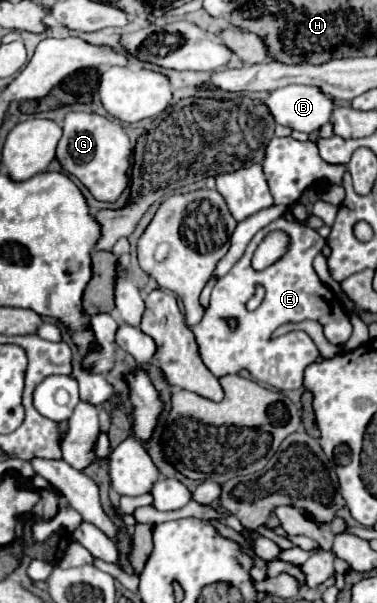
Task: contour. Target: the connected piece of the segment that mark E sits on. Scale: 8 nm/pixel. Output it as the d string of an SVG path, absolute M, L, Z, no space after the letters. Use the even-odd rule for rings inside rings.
M277 218L265 228L261 228L249 242L243 258L235 262L235 266L217 280L213 292L211 292L211 302L209 308L199 324L193 326L195 338L201 348L201 358L205 366L217 376L227 376L227 374L237 374L241 368L249 370L251 376L257 382L265 382L275 386L277 390L295 390L303 386L303 372L309 364L313 364L321 354L311 336L303 330L287 332L279 338L271 338L271 334L287 322L303 322L303 320L317 320L323 326L325 338L339 346L349 340L351 336L351 322L341 308L337 296L323 286L319 276L313 270L313 258L323 250L325 240L309 226L285 218ZM275 230L281 230L289 236L289 248L287 252L273 262L269 268L263 272L255 272L251 268L251 256L257 250L257 246L263 242L263 238ZM257 284L265 288L265 300L263 304L249 312L245 308L247 300L255 294ZM235 318L237 326L229 328L227 320Z

